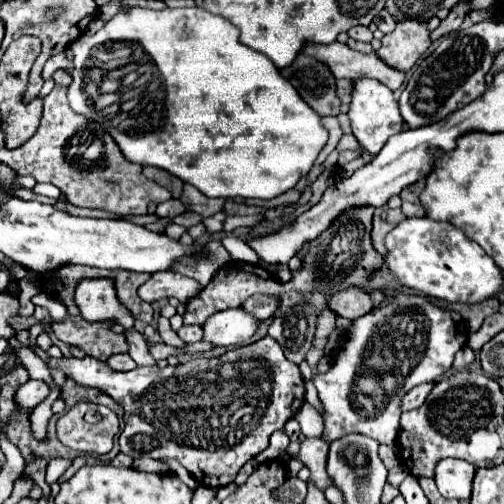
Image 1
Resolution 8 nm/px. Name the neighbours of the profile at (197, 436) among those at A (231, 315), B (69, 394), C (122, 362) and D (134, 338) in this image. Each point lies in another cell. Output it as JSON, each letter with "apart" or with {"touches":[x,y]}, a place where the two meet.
{"A":{"touches":[240,345]},"B":{"touches":[75,381]},"C":{"touches":[119,370]},"D":{"touches":[146,365]}}

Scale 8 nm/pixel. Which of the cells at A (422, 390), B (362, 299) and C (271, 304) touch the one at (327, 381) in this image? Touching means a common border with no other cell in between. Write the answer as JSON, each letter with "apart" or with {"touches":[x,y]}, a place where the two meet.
{"A":{"touches":[409,390]},"B":{"touches":[364,314]},"C":"apart"}

